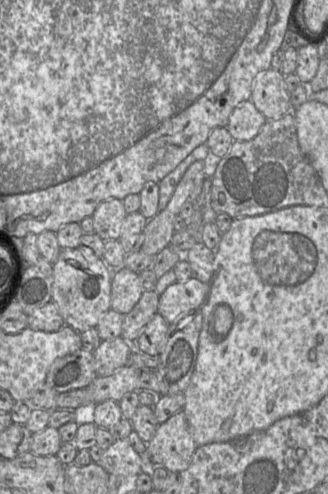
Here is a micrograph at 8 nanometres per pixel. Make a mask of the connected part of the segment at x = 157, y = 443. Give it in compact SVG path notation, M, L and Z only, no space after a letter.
M179 411L159 424L154 437L147 443L149 463L152 466L163 467L169 472L179 473L188 468L196 448L186 416L183 411Z

